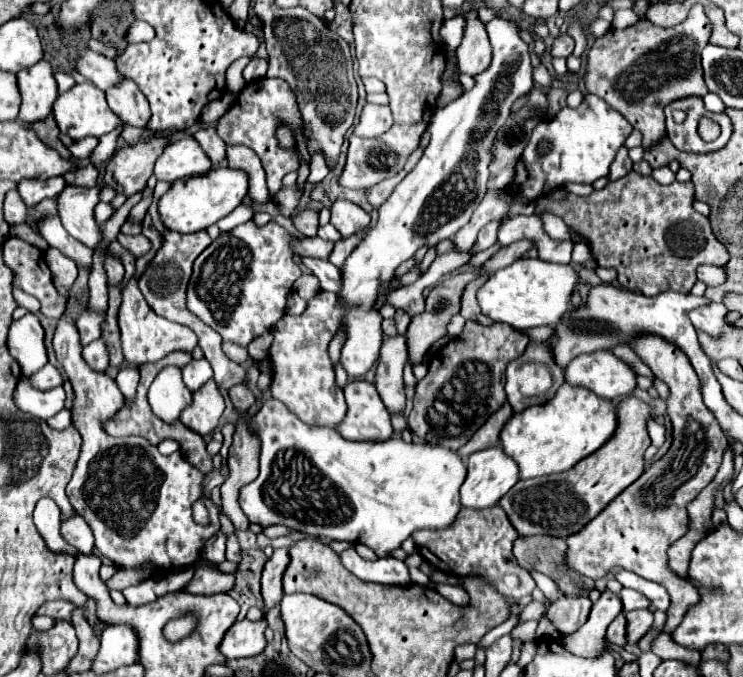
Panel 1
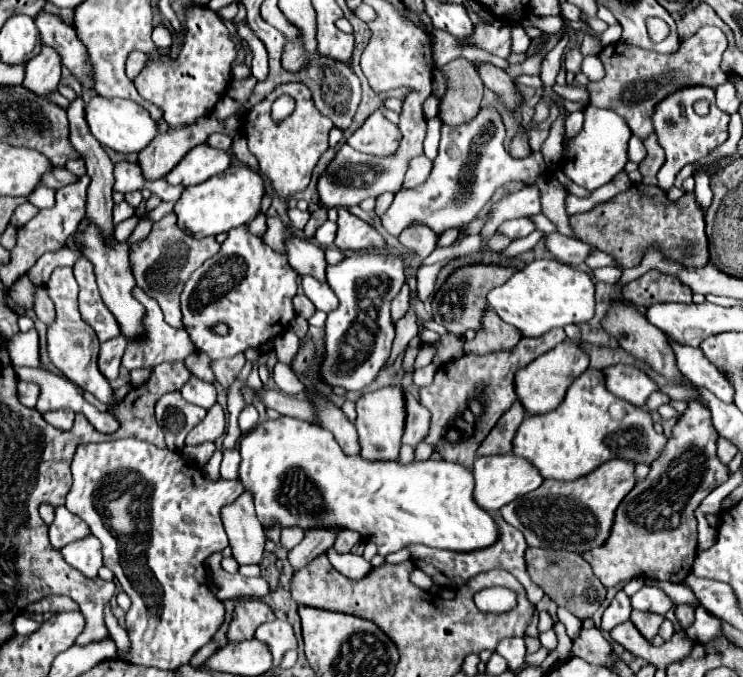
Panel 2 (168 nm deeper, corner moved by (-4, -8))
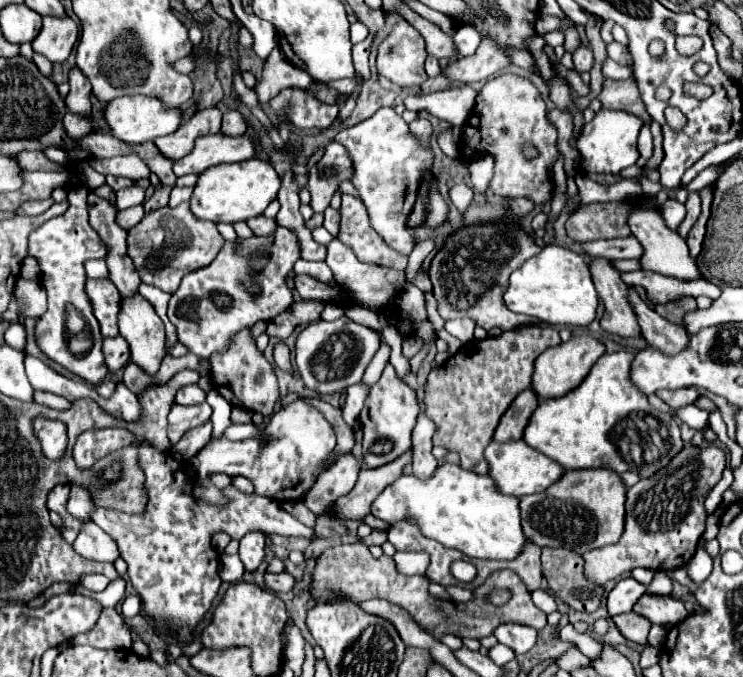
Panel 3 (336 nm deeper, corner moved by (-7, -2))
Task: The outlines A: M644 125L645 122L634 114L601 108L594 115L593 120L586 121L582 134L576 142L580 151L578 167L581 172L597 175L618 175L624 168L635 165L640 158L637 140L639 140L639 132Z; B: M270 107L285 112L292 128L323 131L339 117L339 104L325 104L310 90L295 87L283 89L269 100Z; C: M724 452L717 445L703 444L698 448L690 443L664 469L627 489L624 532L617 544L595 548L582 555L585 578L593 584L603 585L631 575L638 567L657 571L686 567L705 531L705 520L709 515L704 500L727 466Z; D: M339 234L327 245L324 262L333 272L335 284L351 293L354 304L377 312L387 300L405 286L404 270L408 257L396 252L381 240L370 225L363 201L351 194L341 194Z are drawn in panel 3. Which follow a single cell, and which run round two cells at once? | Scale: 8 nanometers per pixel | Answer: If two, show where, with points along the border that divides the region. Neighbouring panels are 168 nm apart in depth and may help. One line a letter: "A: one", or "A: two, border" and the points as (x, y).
A: one
B: one
C: one
D: two, border (338, 236), (358, 259), (403, 271)

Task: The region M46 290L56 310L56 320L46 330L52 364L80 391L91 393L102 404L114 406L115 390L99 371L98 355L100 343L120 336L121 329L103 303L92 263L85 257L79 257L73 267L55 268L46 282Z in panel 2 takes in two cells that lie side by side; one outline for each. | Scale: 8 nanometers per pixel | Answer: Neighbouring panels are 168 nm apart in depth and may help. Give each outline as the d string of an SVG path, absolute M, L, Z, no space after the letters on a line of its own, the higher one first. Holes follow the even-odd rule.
M79 257L72 269L79 286L78 309L81 313L81 319L91 326L99 339L99 343L120 336L119 324L101 298L90 260Z
M72 267L55 268L46 282L46 290L56 310L56 320L46 330L47 350L52 364L80 391L91 393L102 404L114 406L115 390L111 388L110 382L101 374L98 367L99 339L91 326L81 319L78 309L79 286Z

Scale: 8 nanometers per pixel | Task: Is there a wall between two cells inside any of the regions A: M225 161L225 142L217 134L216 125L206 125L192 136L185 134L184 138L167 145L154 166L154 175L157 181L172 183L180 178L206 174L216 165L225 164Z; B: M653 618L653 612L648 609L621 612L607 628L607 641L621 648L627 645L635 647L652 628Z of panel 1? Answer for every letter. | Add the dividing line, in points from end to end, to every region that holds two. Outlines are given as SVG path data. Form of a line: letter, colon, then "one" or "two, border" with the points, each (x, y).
A: two, border (192, 135), (203, 150), (215, 165)
B: two, border (625, 613), (626, 640), (628, 644)

